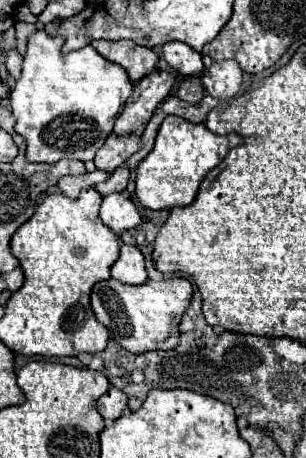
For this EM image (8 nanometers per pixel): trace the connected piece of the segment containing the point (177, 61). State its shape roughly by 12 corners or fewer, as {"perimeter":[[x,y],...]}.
{"perimeter":[[185,42],[163,44],[167,64],[181,76],[203,72],[201,54]]}

